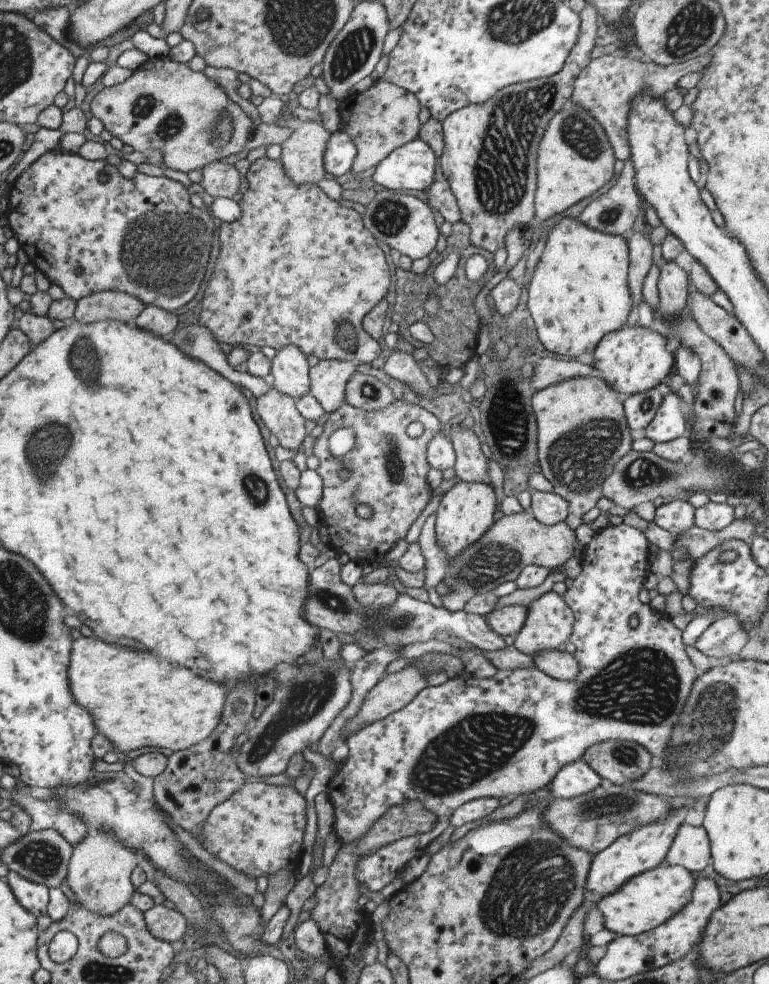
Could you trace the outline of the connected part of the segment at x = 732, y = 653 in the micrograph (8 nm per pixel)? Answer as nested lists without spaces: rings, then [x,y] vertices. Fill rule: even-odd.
[[[720,614],[697,637],[694,647],[707,658],[735,661],[747,640],[733,614]]]

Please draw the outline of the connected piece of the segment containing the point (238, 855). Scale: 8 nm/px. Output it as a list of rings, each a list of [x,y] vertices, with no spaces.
[[[255,780],[245,782],[209,812],[197,841],[201,848],[235,872],[253,880],[259,876],[268,877],[277,870],[296,867],[305,828],[305,808],[305,798],[291,785],[269,785]]]

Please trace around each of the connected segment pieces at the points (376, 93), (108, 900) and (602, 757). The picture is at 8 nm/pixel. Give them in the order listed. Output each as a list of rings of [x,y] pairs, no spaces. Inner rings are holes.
[[[381,78],[374,81],[364,92],[349,94],[337,103],[341,120],[339,131],[345,132],[355,146],[355,156],[350,170],[356,177],[363,170],[379,164],[391,150],[407,144],[418,136],[419,108],[419,103],[411,92]]]
[[[96,830],[93,836],[85,835],[72,846],[67,869],[66,883],[75,902],[97,916],[113,916],[130,903],[134,891],[130,874],[138,866],[138,860],[137,852],[117,842],[111,832]]]
[[[609,739],[585,748],[581,759],[603,780],[621,785],[645,774],[653,757],[639,744]]]

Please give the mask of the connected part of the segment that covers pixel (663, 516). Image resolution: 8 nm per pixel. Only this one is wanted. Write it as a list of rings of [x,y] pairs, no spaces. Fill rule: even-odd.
[[[683,498],[672,499],[655,508],[652,521],[669,534],[677,535],[694,525],[694,512],[693,506]]]

